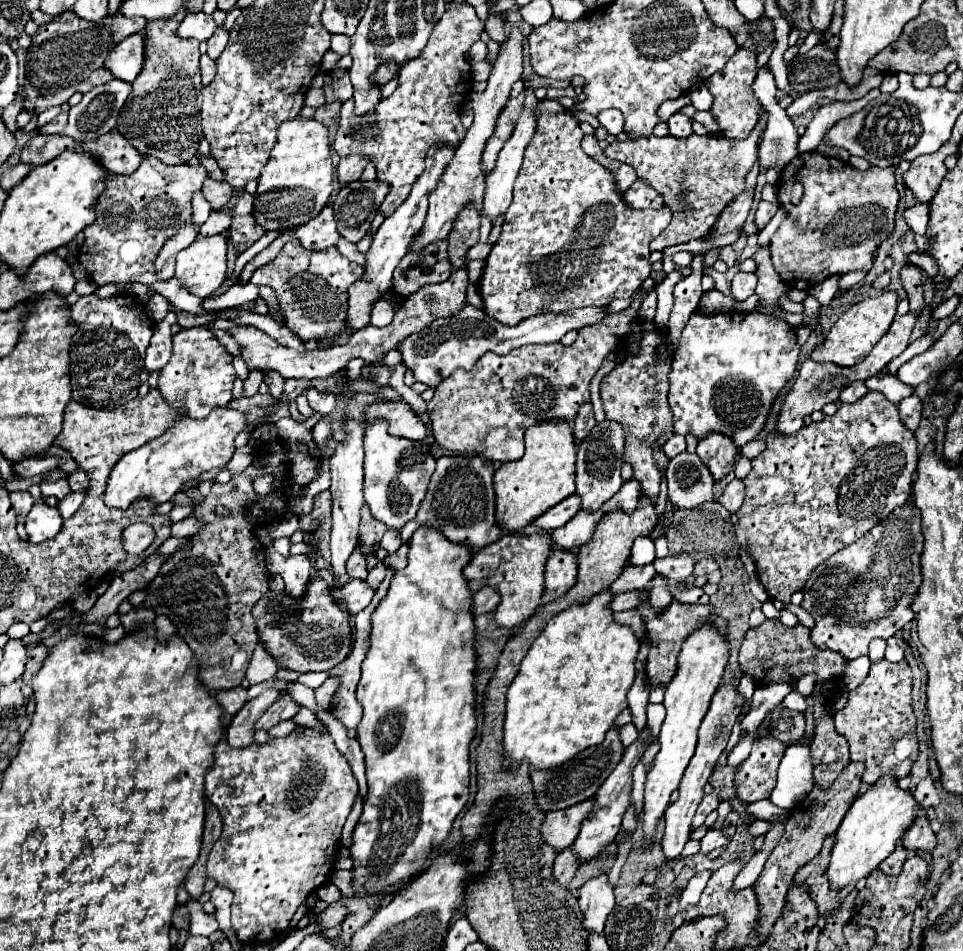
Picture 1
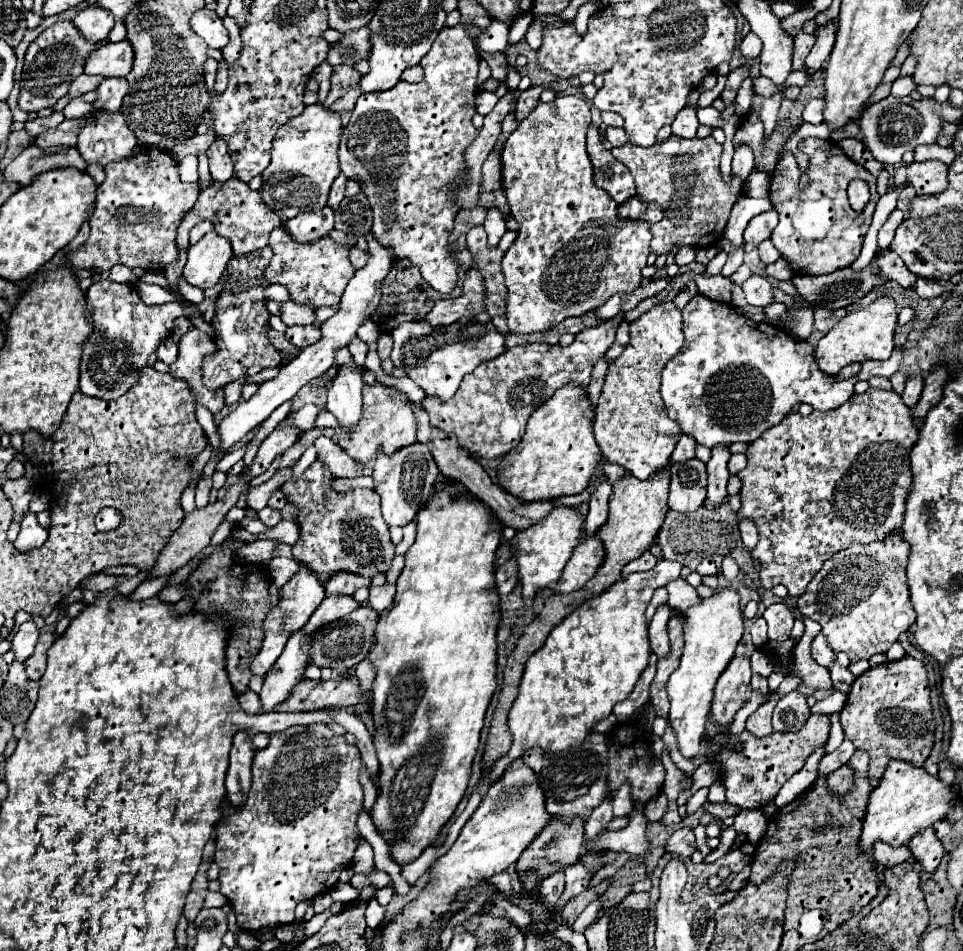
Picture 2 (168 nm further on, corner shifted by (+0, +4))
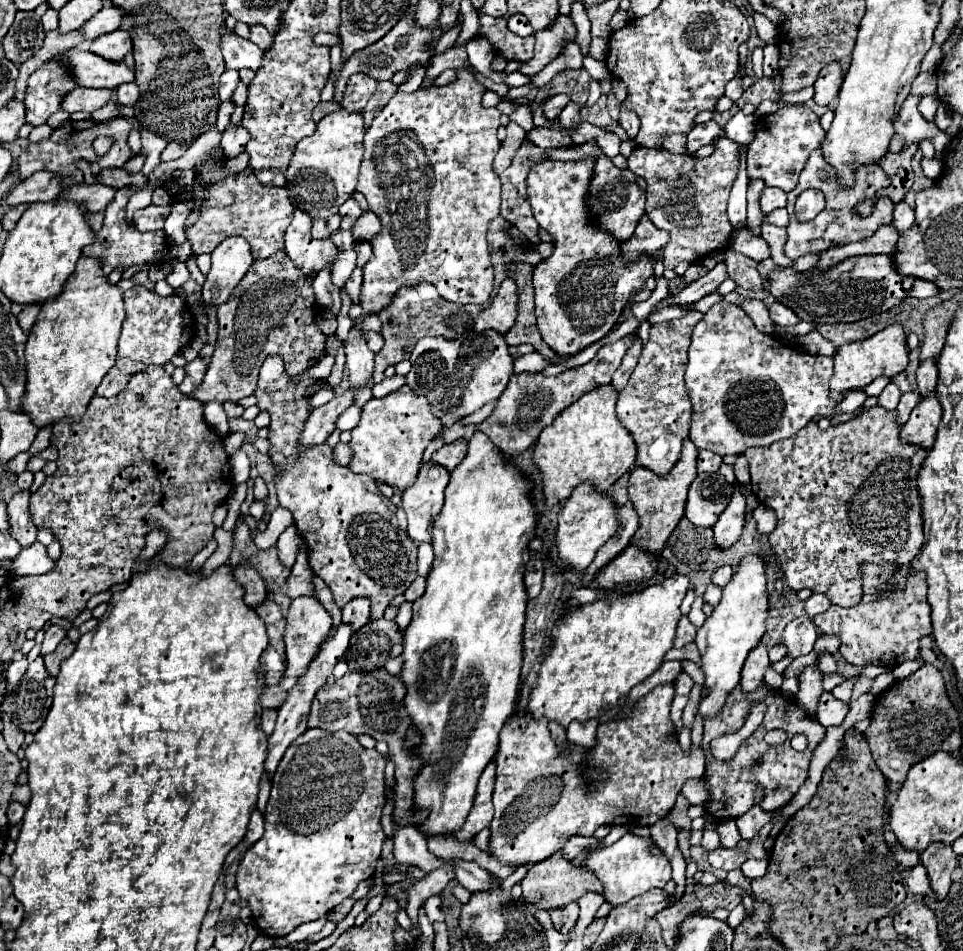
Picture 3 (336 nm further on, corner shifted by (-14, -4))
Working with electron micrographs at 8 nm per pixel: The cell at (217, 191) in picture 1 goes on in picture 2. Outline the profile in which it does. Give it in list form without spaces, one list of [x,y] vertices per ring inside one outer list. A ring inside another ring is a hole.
[[[214,140],[214,144],[208,150],[208,160],[210,160],[212,180],[226,182],[232,178],[232,160],[230,160],[224,140]]]

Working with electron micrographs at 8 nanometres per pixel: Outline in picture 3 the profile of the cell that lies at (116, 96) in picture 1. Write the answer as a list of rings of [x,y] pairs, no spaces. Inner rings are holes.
[[[132,82],[132,84],[122,84],[122,86],[118,86],[118,102],[122,104],[122,106],[134,106],[136,104],[136,100],[140,98],[140,94],[138,94],[138,86]]]

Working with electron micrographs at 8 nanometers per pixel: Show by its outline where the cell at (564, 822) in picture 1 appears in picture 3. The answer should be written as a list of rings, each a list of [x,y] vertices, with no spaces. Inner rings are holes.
[[[560,852],[534,864],[522,880],[524,902],[536,906],[538,910],[548,910],[548,912],[556,910],[556,908],[564,908],[570,902],[578,902],[582,898],[582,894],[586,894],[586,892],[604,894],[604,886],[590,870],[586,870],[586,866],[572,866],[566,858],[562,858]]]

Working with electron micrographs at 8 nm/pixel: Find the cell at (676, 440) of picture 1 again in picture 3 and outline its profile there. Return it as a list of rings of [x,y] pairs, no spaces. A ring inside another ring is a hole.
[[[702,450],[698,454],[698,472],[718,472],[720,464],[722,464],[722,456],[718,456],[714,452]]]

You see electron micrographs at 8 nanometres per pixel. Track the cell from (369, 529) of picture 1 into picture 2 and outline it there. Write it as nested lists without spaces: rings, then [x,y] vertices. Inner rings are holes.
[[[316,460],[302,478],[288,480],[282,486],[286,500],[300,508],[296,518],[300,538],[292,548],[294,558],[318,572],[322,582],[340,570],[368,578],[378,572],[386,572],[394,558],[394,544],[390,542],[388,526],[380,514],[380,496],[368,488],[356,488],[340,494],[330,488],[330,480],[330,470]]]

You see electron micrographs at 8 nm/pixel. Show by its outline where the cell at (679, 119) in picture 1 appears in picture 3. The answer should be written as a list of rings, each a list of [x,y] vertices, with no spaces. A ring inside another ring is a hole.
[[[710,120],[706,124],[700,124],[700,126],[694,126],[688,134],[686,148],[688,148],[688,152],[696,152],[698,148],[702,148],[706,144],[712,144],[716,138],[720,138],[720,134],[722,134],[722,128],[714,120]]]

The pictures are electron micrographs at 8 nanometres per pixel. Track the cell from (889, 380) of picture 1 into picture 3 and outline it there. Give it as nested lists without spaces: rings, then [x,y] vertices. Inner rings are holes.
[[[888,384],[884,390],[882,390],[882,394],[878,396],[878,404],[882,406],[882,408],[886,408],[886,410],[894,410],[896,406],[898,406],[898,400],[900,400],[900,390],[898,390],[898,386],[896,384]]]

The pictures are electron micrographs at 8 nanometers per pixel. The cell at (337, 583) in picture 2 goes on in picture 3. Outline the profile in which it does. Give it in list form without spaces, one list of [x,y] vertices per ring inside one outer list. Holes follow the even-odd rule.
[[[354,598],[352,602],[348,602],[342,610],[342,622],[354,626],[354,632],[360,630],[366,622],[370,622],[370,600]]]

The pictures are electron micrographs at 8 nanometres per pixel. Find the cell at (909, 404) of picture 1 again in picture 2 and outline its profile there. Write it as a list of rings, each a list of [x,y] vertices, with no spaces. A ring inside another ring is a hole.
[[[910,376],[906,382],[906,388],[902,392],[902,402],[908,408],[914,408],[916,402],[920,400],[920,394],[922,394],[922,376]]]

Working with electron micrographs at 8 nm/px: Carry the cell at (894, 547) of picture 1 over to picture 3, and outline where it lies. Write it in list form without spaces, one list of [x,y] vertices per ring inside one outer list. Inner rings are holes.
[[[864,564],[862,576],[864,576],[862,602],[854,608],[830,606],[824,614],[814,616],[814,624],[820,628],[822,634],[840,636],[842,640],[840,654],[850,664],[856,664],[856,666],[884,664],[894,668],[906,660],[916,660],[920,638],[932,634],[930,604],[926,600],[926,588],[928,588],[926,574],[924,572],[914,574],[910,570],[896,568],[890,564],[884,564],[884,566]],[[894,572],[906,574],[906,590],[890,582]]]

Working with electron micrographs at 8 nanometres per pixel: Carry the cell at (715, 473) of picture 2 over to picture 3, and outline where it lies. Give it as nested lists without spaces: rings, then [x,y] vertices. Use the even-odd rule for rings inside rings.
[[[736,490],[732,502],[728,504],[724,514],[720,516],[720,520],[712,528],[714,530],[714,546],[720,546],[722,550],[726,550],[726,548],[730,548],[732,544],[738,542],[742,528],[744,528],[744,522],[746,522],[744,512],[746,512],[746,500]]]

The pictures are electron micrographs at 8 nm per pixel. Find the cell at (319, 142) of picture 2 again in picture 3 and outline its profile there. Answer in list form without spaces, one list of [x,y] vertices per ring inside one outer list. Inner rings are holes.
[[[344,108],[324,116],[316,132],[302,138],[296,146],[296,154],[286,170],[288,192],[292,204],[308,212],[312,218],[328,218],[352,196],[358,182],[360,162],[364,154],[364,118],[360,112],[348,112]]]

